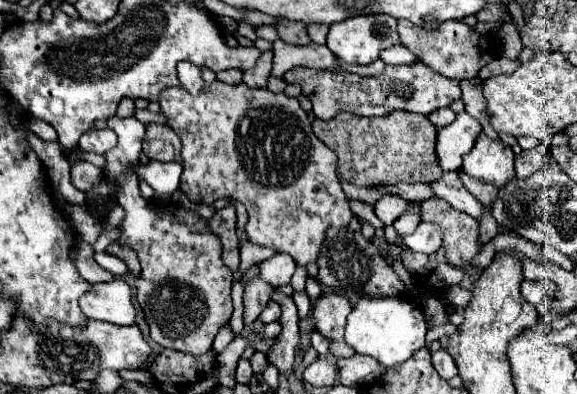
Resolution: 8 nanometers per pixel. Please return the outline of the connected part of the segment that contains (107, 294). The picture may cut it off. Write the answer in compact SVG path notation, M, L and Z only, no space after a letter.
M122 279L94 283L78 303L82 313L88 319L96 321L108 321L114 325L132 325L136 317L130 287Z

